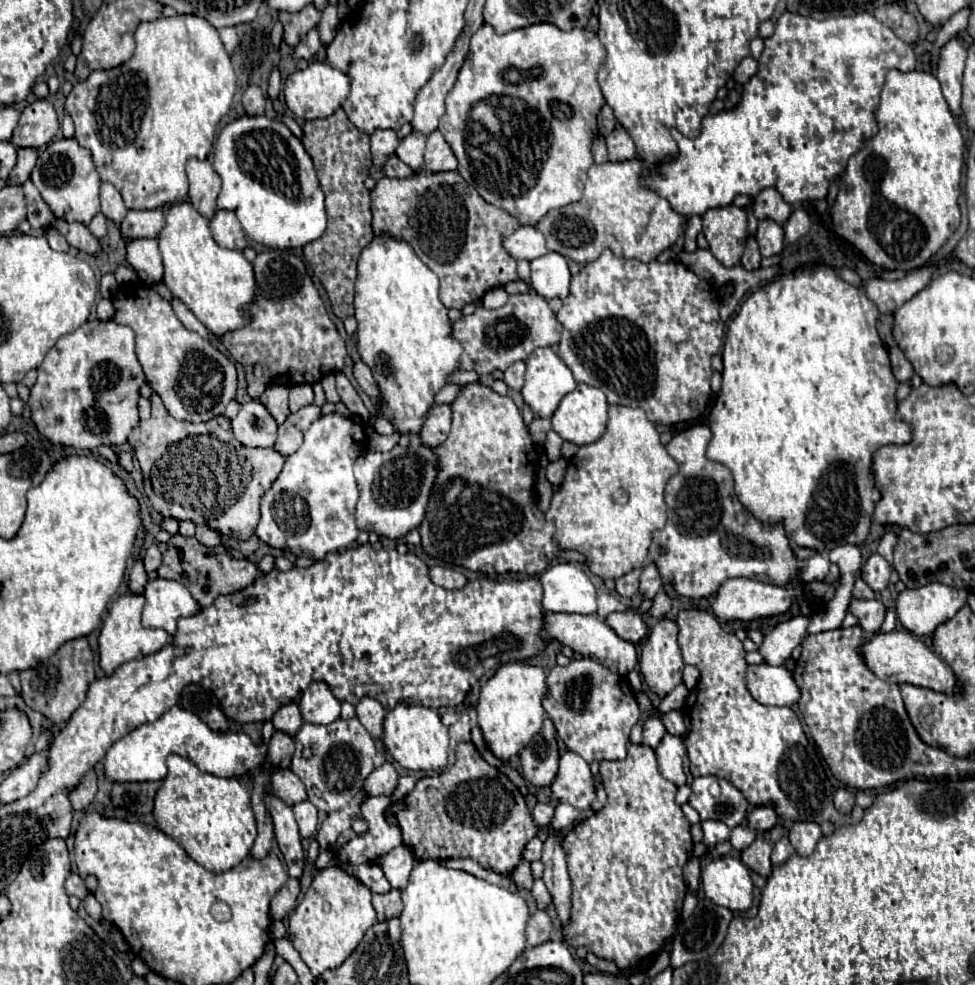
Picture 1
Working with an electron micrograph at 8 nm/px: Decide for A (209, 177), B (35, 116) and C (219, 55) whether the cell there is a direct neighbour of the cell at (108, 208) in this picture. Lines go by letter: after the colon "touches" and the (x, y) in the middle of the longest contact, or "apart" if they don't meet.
A: apart
B: apart
C: touches (117, 191)

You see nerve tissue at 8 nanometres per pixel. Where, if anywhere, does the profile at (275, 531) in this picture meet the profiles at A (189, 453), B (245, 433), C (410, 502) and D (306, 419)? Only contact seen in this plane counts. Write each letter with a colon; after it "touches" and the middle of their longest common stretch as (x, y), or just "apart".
A: touches (265, 492)
B: apart
C: touches (358, 490)
D: touches (303, 438)

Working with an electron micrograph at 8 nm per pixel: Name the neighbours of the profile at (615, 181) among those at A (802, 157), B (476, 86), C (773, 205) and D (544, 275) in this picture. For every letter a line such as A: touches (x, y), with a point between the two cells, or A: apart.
A: touches (660, 195)
B: touches (568, 203)
C: apart
D: touches (561, 255)

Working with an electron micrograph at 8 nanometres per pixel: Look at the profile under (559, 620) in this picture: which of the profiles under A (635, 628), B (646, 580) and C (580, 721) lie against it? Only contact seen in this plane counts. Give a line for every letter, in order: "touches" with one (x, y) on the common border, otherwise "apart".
A: touches (619, 635)
B: apart
C: touches (602, 665)

